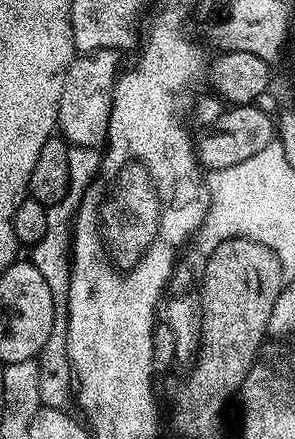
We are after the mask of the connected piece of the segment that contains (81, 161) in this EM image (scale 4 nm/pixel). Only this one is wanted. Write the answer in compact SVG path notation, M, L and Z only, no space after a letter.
M70 145L67 164L71 164L67 196L63 196L59 204L48 207L47 236L43 236L39 244L31 247L31 261L35 264L35 268L39 268L43 280L47 280L47 288L51 288L51 296L55 304L55 320L51 328L51 336L47 336L47 344L41 349L39 355L41 400L49 408L65 408L68 407L68 402L71 402L71 387L74 385L74 380L65 343L69 319L67 300L69 299L69 267L71 265L71 223L85 190L91 185L93 177L97 175L97 169L101 166L101 154L91 148Z

